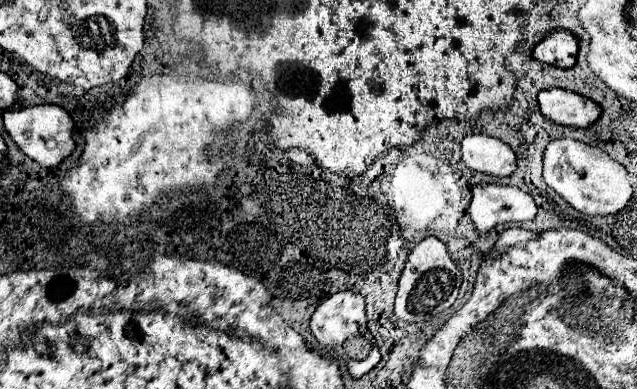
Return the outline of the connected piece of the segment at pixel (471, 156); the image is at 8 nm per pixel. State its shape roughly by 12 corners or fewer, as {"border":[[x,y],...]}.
{"border":[[485,134],[465,136],[461,156],[473,172],[505,178],[513,150]]}

